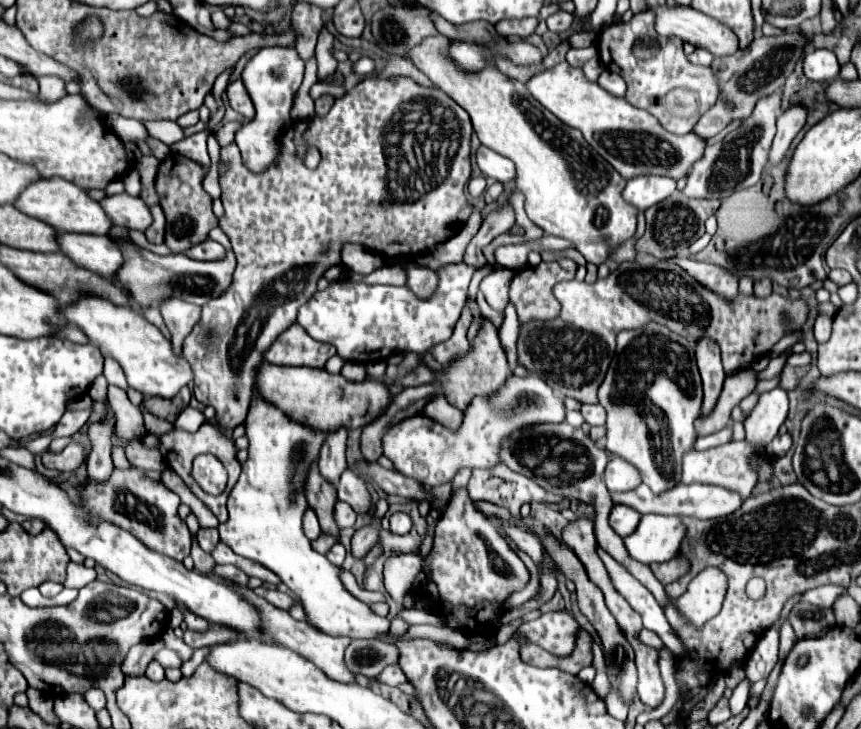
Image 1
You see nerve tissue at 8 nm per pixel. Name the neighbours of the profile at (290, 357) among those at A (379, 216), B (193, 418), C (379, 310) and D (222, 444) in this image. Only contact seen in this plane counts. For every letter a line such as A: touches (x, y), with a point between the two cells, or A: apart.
A: touches (275, 340)
B: apart
C: touches (316, 339)
D: apart

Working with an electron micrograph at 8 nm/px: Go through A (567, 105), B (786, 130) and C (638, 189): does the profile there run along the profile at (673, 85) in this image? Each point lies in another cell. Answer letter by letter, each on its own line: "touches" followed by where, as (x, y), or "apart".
A: touches (656, 118)
B: apart
C: apart

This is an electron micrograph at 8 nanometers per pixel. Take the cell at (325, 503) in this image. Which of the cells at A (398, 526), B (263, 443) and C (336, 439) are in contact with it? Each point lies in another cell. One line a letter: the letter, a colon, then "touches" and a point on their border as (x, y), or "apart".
A: apart
B: touches (305, 484)
C: touches (321, 475)

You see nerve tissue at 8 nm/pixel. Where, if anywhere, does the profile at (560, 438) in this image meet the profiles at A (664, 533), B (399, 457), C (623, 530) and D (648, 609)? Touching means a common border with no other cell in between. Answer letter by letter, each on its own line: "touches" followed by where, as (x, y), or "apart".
A: touches (630, 557)
B: touches (509, 434)
C: touches (611, 525)
D: touches (631, 574)

